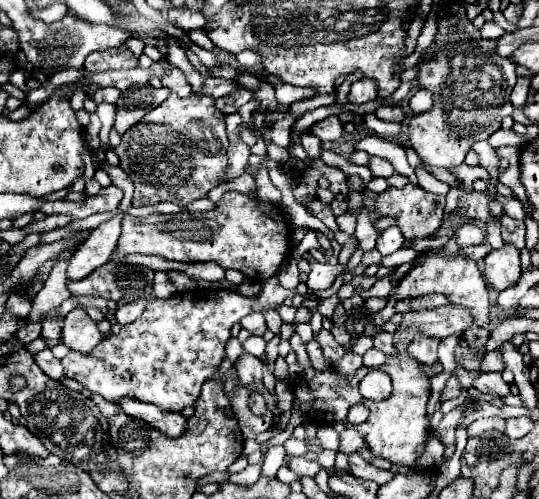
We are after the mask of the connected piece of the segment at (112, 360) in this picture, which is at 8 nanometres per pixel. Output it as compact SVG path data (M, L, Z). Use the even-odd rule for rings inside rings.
M272 276L264 280L262 294L256 298L210 288L176 294L172 300L156 298L148 302L136 322L122 326L120 334L104 338L90 354L68 352L60 362L68 378L80 382L108 402L132 396L164 410L180 412L198 400L202 384L216 374L218 364L226 356L224 350L232 326L250 312L262 312L264 308L274 310L274 306L294 295L294 290L282 288L278 278Z

